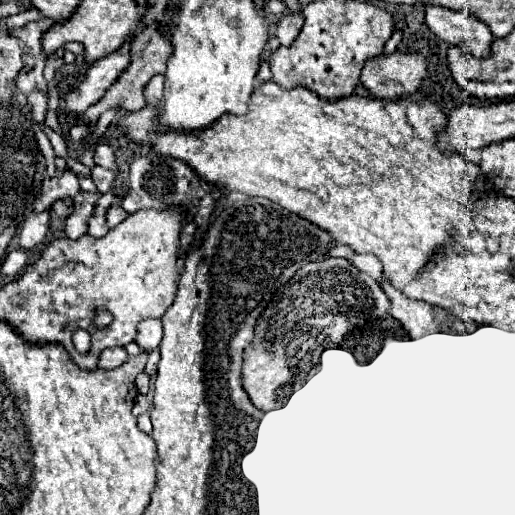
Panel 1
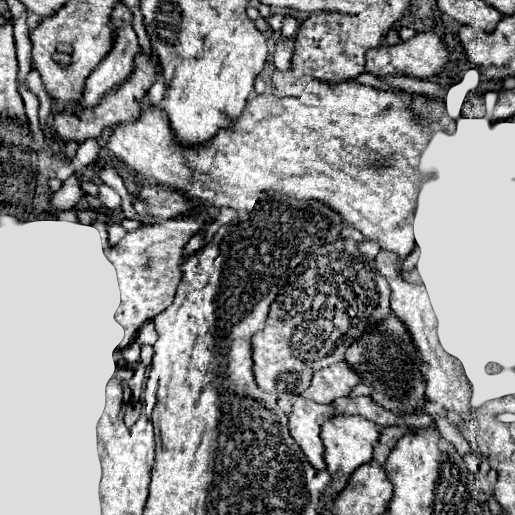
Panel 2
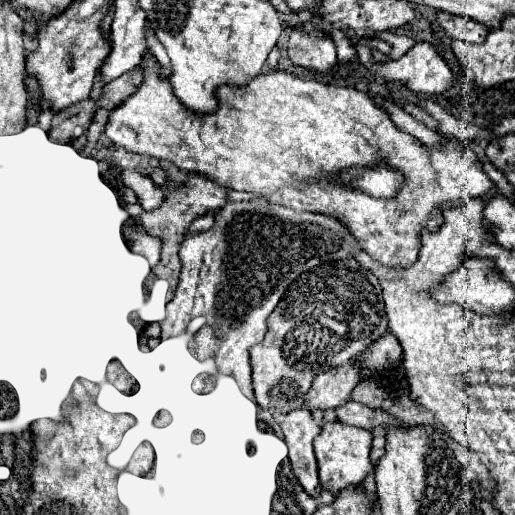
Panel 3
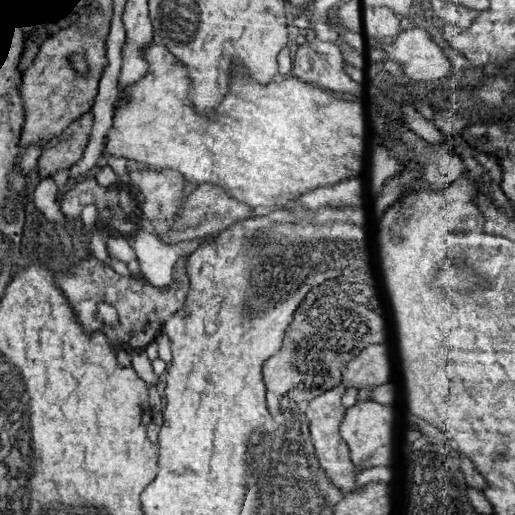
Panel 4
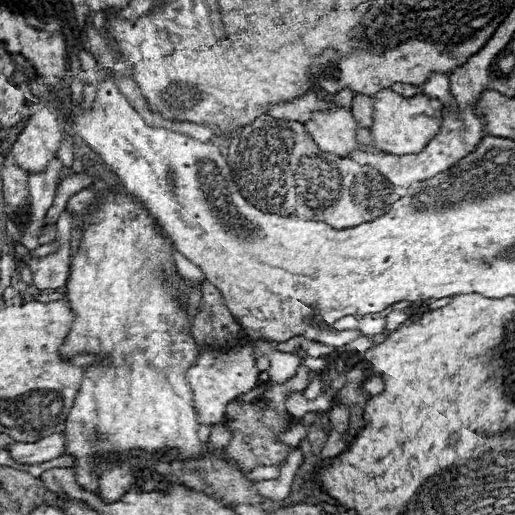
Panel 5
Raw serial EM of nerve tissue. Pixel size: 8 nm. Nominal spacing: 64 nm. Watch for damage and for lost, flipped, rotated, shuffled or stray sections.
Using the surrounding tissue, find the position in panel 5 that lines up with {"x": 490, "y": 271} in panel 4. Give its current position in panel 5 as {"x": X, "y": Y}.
{"x": 203, "y": 5}

